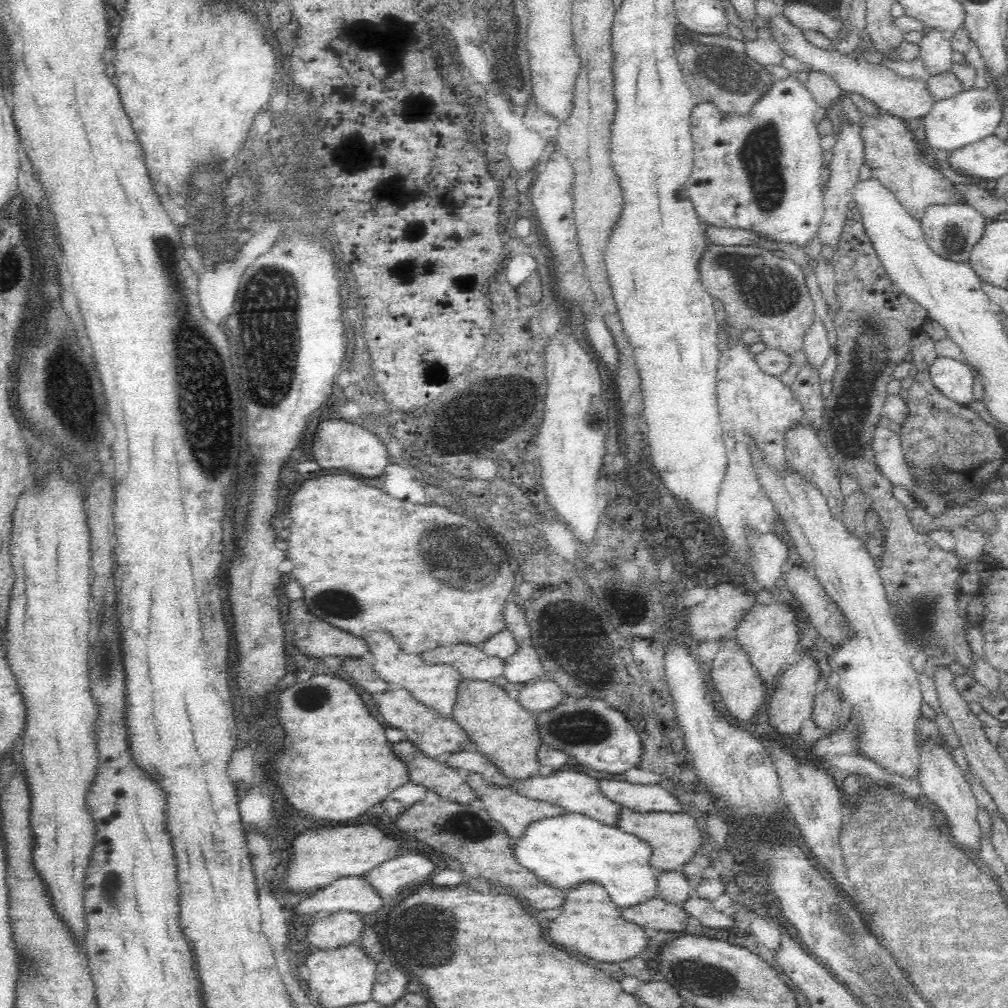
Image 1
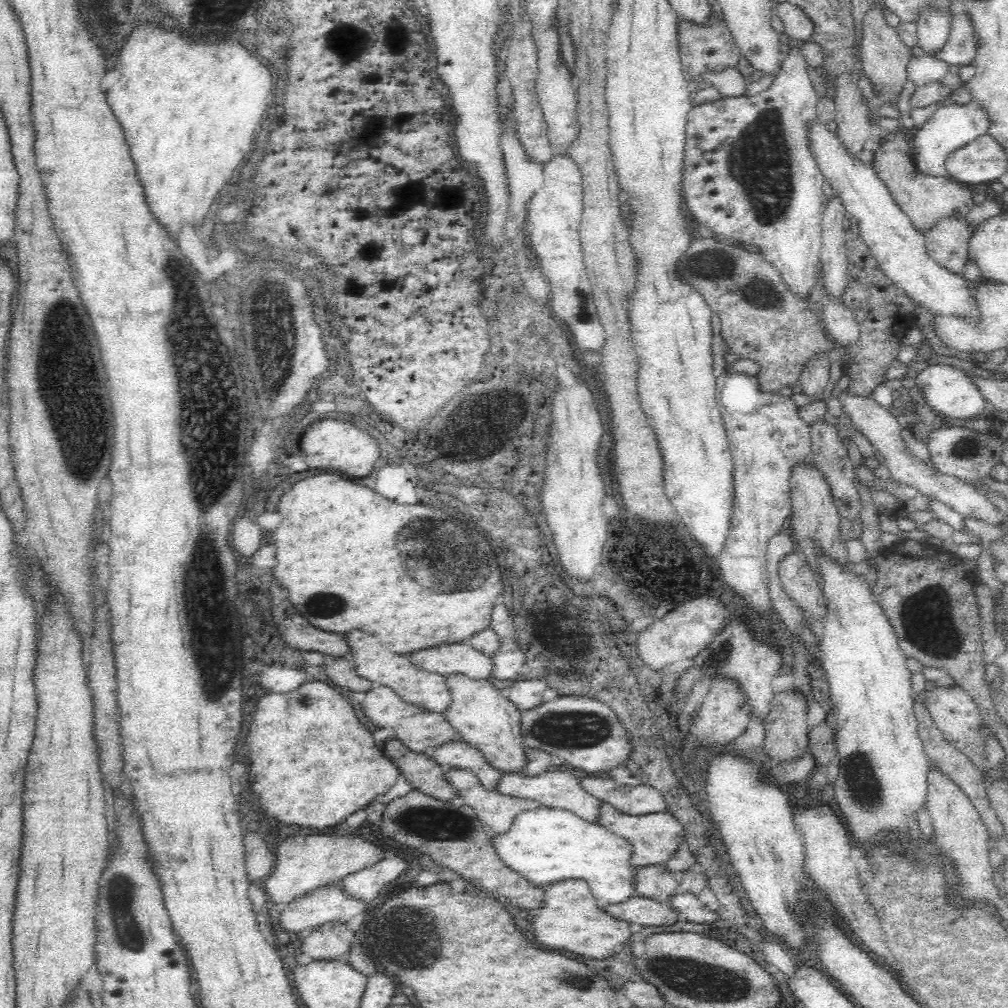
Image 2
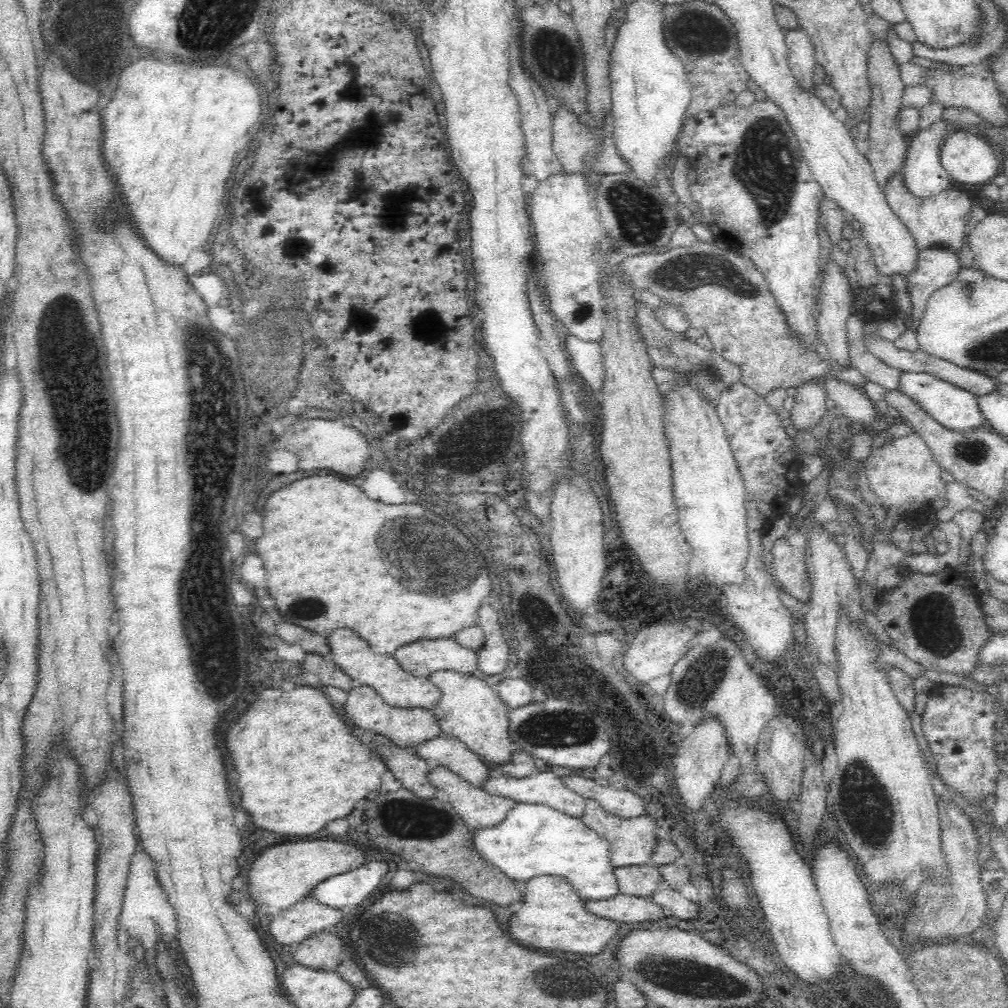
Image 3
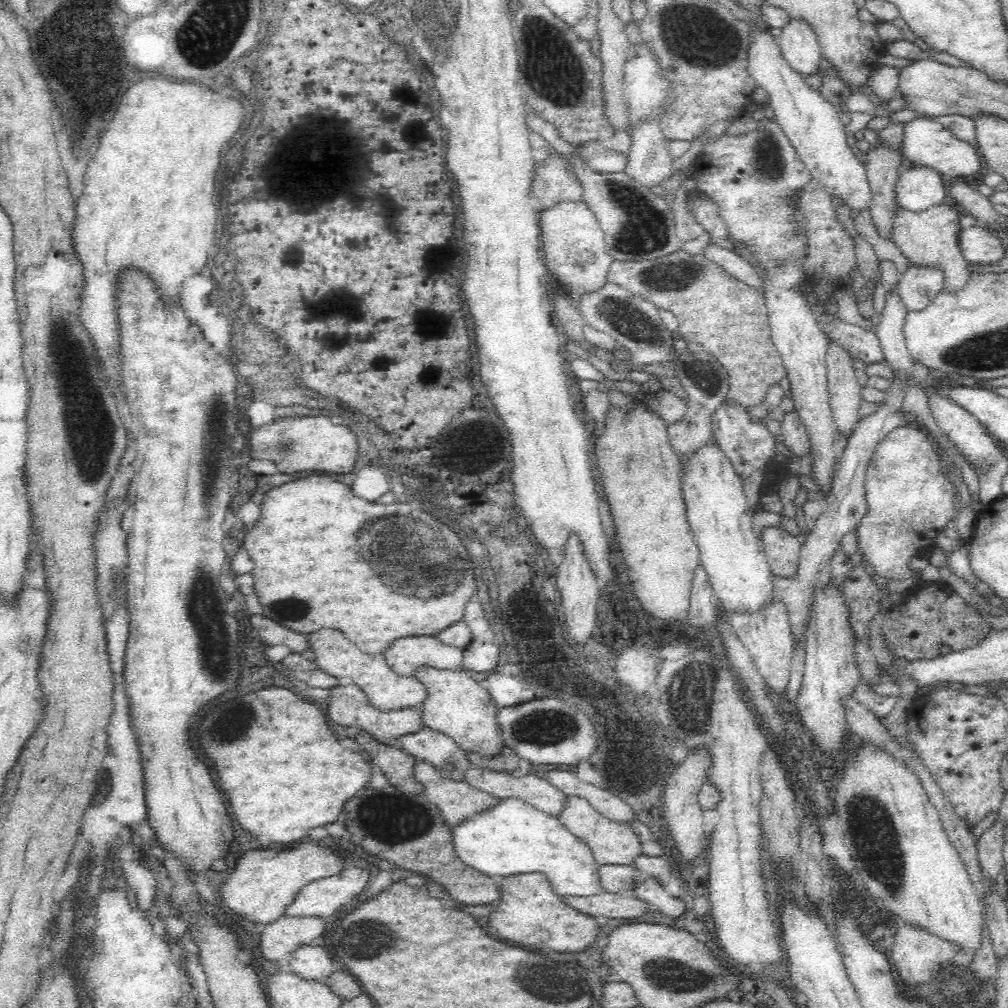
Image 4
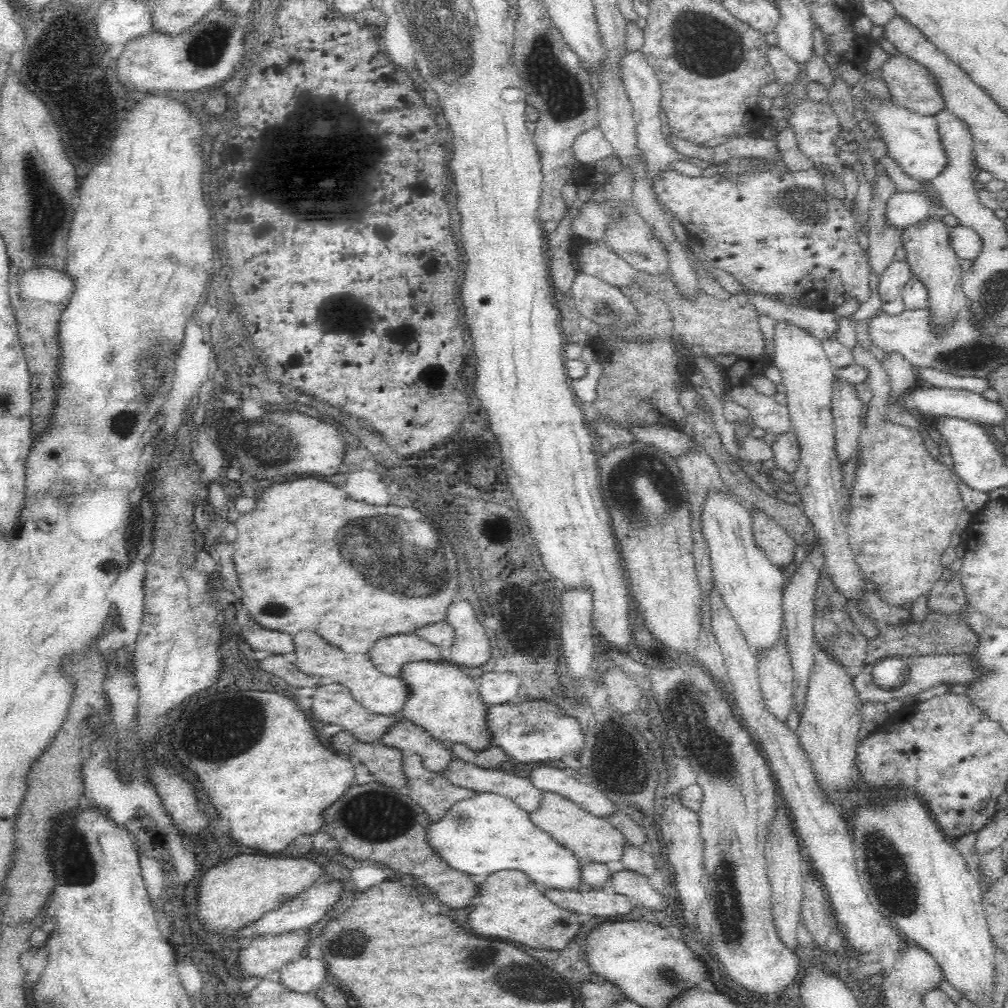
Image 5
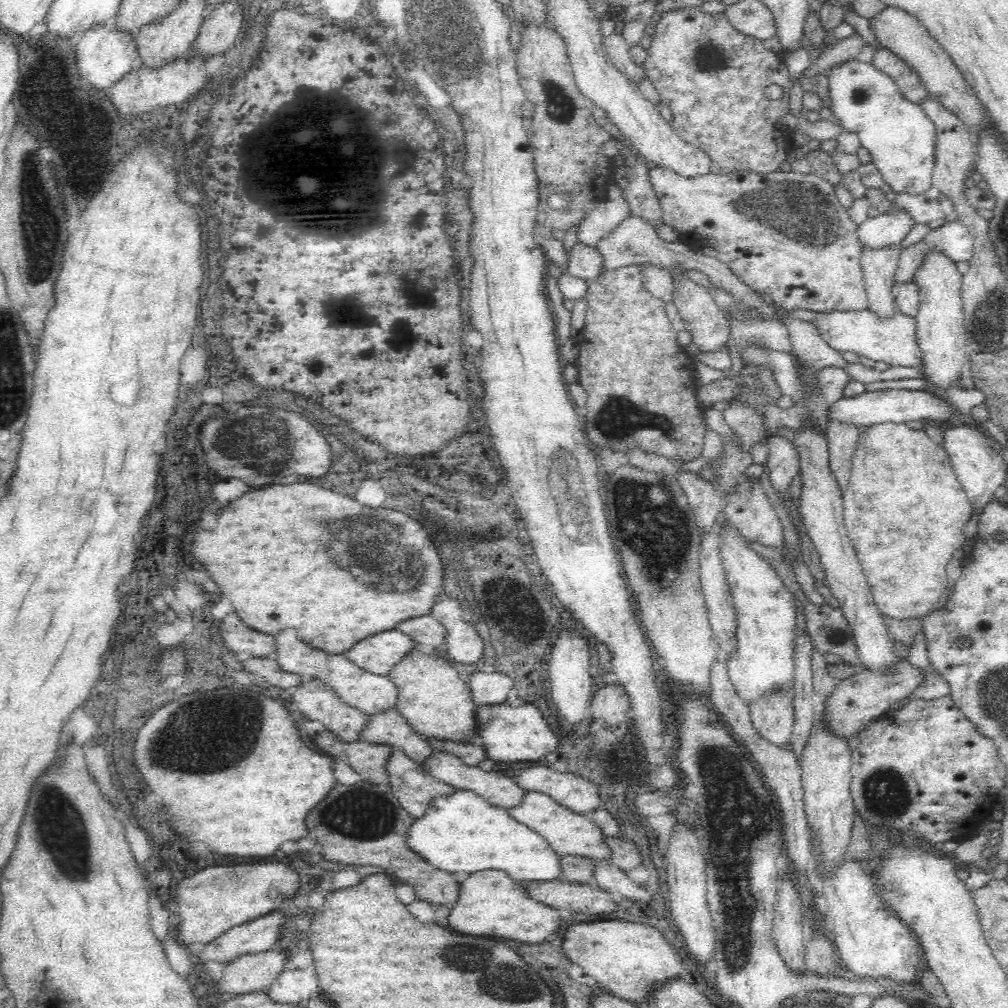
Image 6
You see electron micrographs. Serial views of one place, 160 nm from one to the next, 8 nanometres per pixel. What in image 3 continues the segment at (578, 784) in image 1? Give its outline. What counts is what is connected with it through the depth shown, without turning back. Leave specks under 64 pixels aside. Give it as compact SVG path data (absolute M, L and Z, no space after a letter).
M544 769L533 777L514 778L502 774L500 777L490 777L488 782L484 784L486 792L492 793L496 796L503 796L512 798L519 803L532 803L532 804L547 804L554 809L562 812L570 813L574 817L584 817L586 814L586 797L574 792L562 777L557 776L554 772Z

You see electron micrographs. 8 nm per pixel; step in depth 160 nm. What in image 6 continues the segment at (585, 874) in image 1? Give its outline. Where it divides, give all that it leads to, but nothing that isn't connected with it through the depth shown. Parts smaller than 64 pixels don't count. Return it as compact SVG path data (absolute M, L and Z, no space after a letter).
M474 791L438 796L408 832L408 845L432 866L460 876L486 870L504 871L521 881L562 880L560 855L536 831L515 820L510 811Z

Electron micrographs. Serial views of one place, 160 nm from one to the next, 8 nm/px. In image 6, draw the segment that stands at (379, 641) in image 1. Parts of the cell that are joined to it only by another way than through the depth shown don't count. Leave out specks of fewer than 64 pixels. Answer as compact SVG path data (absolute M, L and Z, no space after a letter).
M284 630L284 632L280 632L280 634L276 636L276 643L278 643L278 648L276 648L275 657L278 659L280 667L287 672L310 675L311 678L324 681L324 683L330 685L330 687L340 695L342 701L360 709L371 717L386 712L386 710L390 710L390 708L395 708L396 702L398 702L398 687L396 687L394 681L392 681L388 675L382 676L367 672L360 666L357 666L353 660L350 660L350 657L346 657L346 655L329 653L324 649L310 645L307 640L302 639L299 630Z

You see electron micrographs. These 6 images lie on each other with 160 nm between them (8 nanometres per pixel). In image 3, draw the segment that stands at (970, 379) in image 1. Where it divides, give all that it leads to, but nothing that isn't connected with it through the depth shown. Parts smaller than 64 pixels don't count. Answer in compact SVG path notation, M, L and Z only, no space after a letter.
M904 371L900 376L898 390L910 397L924 412L946 428L968 430L980 428L983 414L978 405L977 394L970 392L952 381L942 380L942 377L928 372Z

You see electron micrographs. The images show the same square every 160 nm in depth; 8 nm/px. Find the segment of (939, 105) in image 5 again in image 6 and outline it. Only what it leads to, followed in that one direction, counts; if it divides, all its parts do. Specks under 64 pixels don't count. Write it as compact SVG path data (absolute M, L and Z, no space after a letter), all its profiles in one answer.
M886 48L877 49L870 64L882 75L886 75L894 81L894 85L898 87L898 93L908 103L921 106L931 98L917 71L910 64L901 60L894 52Z

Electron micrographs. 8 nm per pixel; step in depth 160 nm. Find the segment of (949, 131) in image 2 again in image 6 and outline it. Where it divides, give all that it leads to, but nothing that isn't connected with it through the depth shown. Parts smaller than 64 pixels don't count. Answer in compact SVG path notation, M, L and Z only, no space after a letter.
M892 197L891 207L886 212L876 212L874 213L874 217L868 217L857 226L857 233L858 237L860 237L860 241L864 243L864 246L881 247L891 244L899 245L915 224L916 221L914 221L912 213L910 213L906 207L896 205Z

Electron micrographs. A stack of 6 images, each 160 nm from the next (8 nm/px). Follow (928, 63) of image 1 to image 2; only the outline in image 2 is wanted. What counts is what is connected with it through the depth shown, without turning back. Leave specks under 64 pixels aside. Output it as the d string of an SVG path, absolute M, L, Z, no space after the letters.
M928 12L918 18L917 47L929 56L938 55L945 48L949 38L952 16L943 12Z

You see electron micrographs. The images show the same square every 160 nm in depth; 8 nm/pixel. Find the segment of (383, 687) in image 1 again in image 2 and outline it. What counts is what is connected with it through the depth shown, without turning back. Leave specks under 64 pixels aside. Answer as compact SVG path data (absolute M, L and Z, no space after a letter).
M324 654L323 658L326 675L336 686L365 693L376 686L374 681L370 681L359 674L357 667L349 657L335 657Z

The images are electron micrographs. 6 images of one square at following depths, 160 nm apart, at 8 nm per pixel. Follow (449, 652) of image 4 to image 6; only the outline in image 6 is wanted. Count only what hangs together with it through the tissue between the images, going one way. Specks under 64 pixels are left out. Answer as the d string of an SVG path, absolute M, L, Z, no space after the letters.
M392 629L360 640L344 655L363 670L386 676L406 654L415 650L416 643L400 629Z

